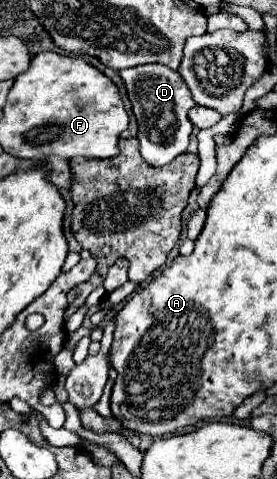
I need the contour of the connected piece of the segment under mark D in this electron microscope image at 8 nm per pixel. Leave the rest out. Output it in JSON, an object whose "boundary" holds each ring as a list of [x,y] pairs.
{"boundary":[[[140,64],[134,68],[124,68],[118,74],[126,84],[126,92],[132,102],[132,112],[138,120],[142,158],[148,164],[162,166],[186,152],[190,140],[168,140],[168,126],[192,126],[188,120],[188,110],[194,106],[194,100],[182,76],[164,64]]]}

